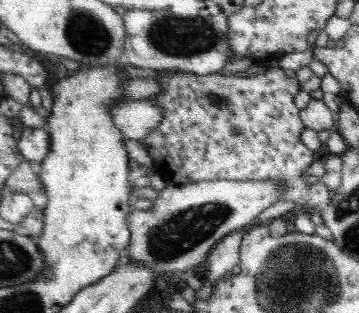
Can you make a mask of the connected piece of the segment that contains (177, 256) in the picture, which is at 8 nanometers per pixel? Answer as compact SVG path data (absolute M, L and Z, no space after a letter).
M215 180L198 181L189 184L168 184L158 191L153 207L128 213L130 231L129 257L154 271L192 272L194 267L205 263L213 247L226 235L249 225L259 213L265 211L281 199L281 182L277 180Z

